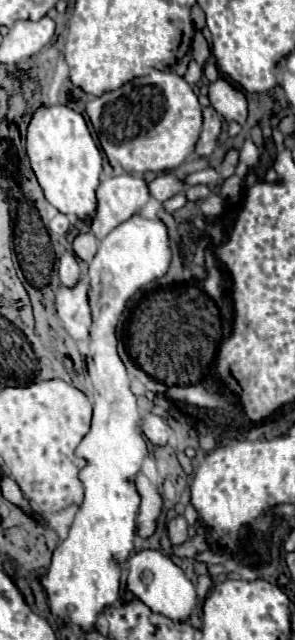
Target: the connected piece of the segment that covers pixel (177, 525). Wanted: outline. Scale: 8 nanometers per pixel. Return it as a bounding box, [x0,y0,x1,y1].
[167,516,189,546]

